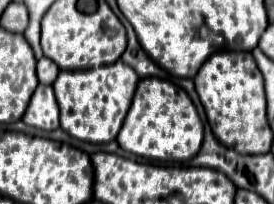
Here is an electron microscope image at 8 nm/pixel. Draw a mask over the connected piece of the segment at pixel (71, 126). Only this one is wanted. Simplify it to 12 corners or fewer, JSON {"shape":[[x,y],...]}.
{"shape":[[122,61],[60,71],[60,127],[114,141],[138,79]]}

